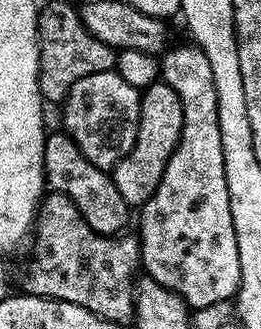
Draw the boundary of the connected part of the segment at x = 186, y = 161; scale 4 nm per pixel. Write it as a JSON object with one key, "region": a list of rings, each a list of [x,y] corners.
{"region":[[[185,43],[186,45],[178,45],[167,48],[160,57],[160,77],[161,80],[168,83],[168,87],[172,87],[172,91],[176,91],[176,95],[180,95],[180,103],[184,107],[184,127],[180,131],[180,139],[178,146],[173,155],[168,159],[168,167],[164,167],[164,175],[160,179],[160,187],[156,187],[156,191],[148,200],[140,206],[139,215],[136,217],[136,225],[138,221],[138,230],[136,236],[139,245],[142,247],[141,268],[144,270],[145,276],[156,279],[156,283],[160,283],[160,287],[168,287],[168,291],[172,291],[176,295],[180,295],[182,300],[190,306],[191,310],[200,307],[208,307],[208,303],[220,303],[221,301],[230,301],[237,294],[238,284],[240,283],[240,255],[236,247],[236,231],[232,223],[232,207],[228,199],[228,179],[224,175],[224,147],[220,143],[220,115],[216,107],[216,79],[212,79],[212,63],[208,63],[208,55],[204,55],[204,51],[199,49],[193,43]]]}

